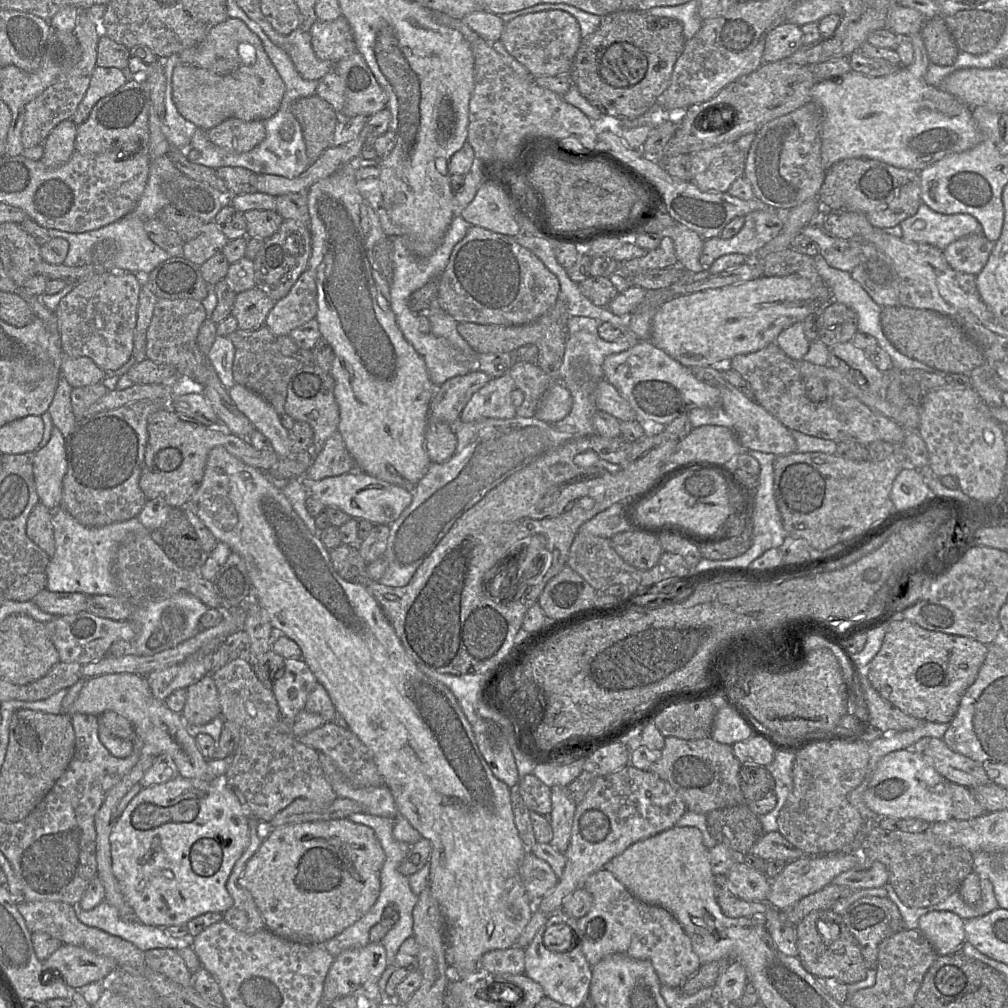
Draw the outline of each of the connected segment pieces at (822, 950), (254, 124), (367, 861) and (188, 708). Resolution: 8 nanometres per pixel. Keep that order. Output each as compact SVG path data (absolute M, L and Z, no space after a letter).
M831 909L810 912L795 926L798 959L804 969L817 977L836 978L848 985L866 978L868 967L860 946L842 917Z
M229 118L207 130L207 136L218 147L235 154L248 152L266 137L264 121Z
M348 818L294 823L273 828L248 860L238 879L247 889L272 933L299 943L322 945L359 920L374 904L380 890L384 851L374 831Z
M206 675L187 689L186 702L180 714L189 727L207 724L221 714L215 682Z

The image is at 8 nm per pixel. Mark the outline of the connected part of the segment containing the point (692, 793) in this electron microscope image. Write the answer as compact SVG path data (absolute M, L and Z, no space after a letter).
M669 736L665 737L660 759L649 770L671 785L688 810L706 815L712 810L747 803L740 788L740 767L732 745L719 743L711 737L684 740Z

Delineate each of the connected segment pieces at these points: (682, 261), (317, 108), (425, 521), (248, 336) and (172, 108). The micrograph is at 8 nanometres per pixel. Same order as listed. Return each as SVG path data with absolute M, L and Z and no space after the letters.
M677 222L675 225L664 229L662 235L673 240L679 266L692 274L704 269L700 263L704 239L695 231Z
M317 94L294 100L290 111L301 126L306 156L311 165L332 146L340 115Z
M570 317L567 321L568 339L563 362L560 368L560 383L570 392L572 407L570 413L561 421L547 423L536 417L511 419L487 418L476 422L463 423L459 420L453 425L457 438L457 448L453 456L445 463L431 463L425 476L417 484L410 505L392 522L387 538L384 556L388 561L385 574L378 581L390 587L403 587L409 583L418 567L431 554L442 538L448 533L455 521L467 510L478 503L490 490L497 487L508 477L530 465L552 449L573 439L595 434L593 416L597 411L594 402L596 384L604 378L603 362L614 354L627 351L640 342L638 337L628 328L627 319L621 320L619 327L622 336L615 342L607 342L598 334L600 322L589 317Z
M265 325L254 331L237 330L227 336L235 347L233 377L252 392L269 402L279 415L285 414L287 386L294 373L303 365L299 360L284 356L278 346L277 336Z
M179 54L159 60L164 60L165 70L164 133L171 146L181 149L189 145L198 127L179 113L173 100L172 76L176 65L180 62Z

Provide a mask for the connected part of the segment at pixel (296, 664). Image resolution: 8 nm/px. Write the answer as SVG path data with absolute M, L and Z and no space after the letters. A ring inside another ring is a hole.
M302 658L285 659L284 667L277 671L270 685L281 718L292 723L305 708L309 694L317 685L317 680Z

